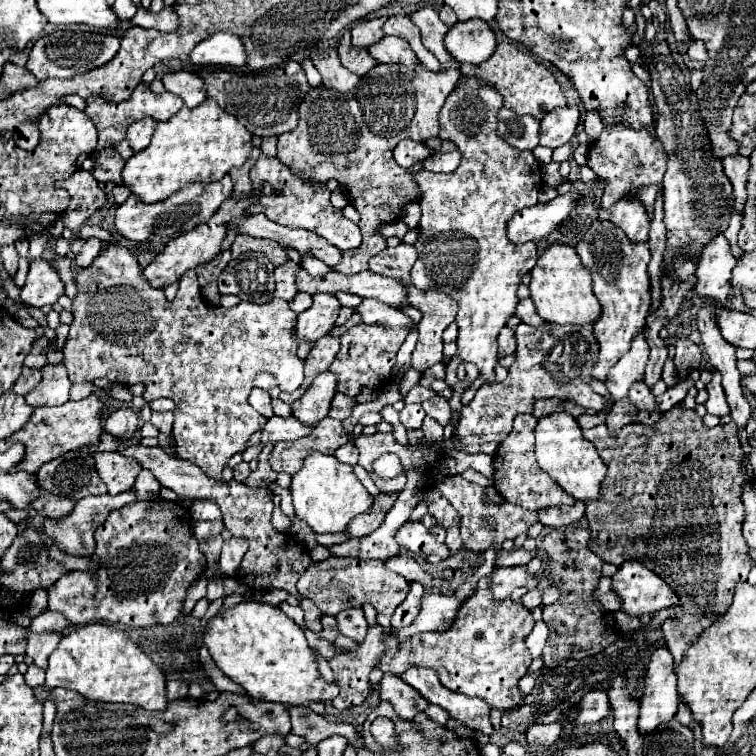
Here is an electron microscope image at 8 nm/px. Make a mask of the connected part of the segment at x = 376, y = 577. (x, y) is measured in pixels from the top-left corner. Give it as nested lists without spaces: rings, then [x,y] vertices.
[[[330,557],[310,565],[298,579],[298,593],[308,597],[322,613],[336,615],[344,609],[370,603],[378,611],[378,623],[382,623],[386,629],[390,629],[390,617],[394,609],[406,599],[406,589],[410,589],[408,581],[398,573],[388,571],[384,561],[378,559],[362,561],[352,557]]]

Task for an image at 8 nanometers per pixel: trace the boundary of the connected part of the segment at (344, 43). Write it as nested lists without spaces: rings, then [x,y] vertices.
[[[346,29],[344,33],[342,33],[342,37],[340,37],[340,41],[338,41],[338,55],[340,55],[340,63],[348,69],[348,71],[352,71],[352,73],[356,73],[356,75],[364,75],[364,73],[368,73],[374,65],[378,65],[370,55],[368,55],[368,51],[366,49],[358,49],[358,47],[354,47],[352,43],[350,43],[350,29]]]

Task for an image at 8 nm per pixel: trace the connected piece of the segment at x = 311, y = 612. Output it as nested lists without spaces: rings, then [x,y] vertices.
[[[300,603],[302,611],[304,611],[304,621],[308,625],[308,629],[312,629],[314,633],[320,633],[322,631],[322,625],[320,625],[320,611],[312,605],[312,603]]]

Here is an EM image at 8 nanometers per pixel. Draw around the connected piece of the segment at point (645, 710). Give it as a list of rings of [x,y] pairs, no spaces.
[[[660,647],[654,651],[652,661],[646,671],[646,687],[640,701],[640,717],[638,731],[640,735],[652,733],[660,723],[670,721],[678,709],[678,693],[676,693],[676,673],[674,661],[668,647]]]

